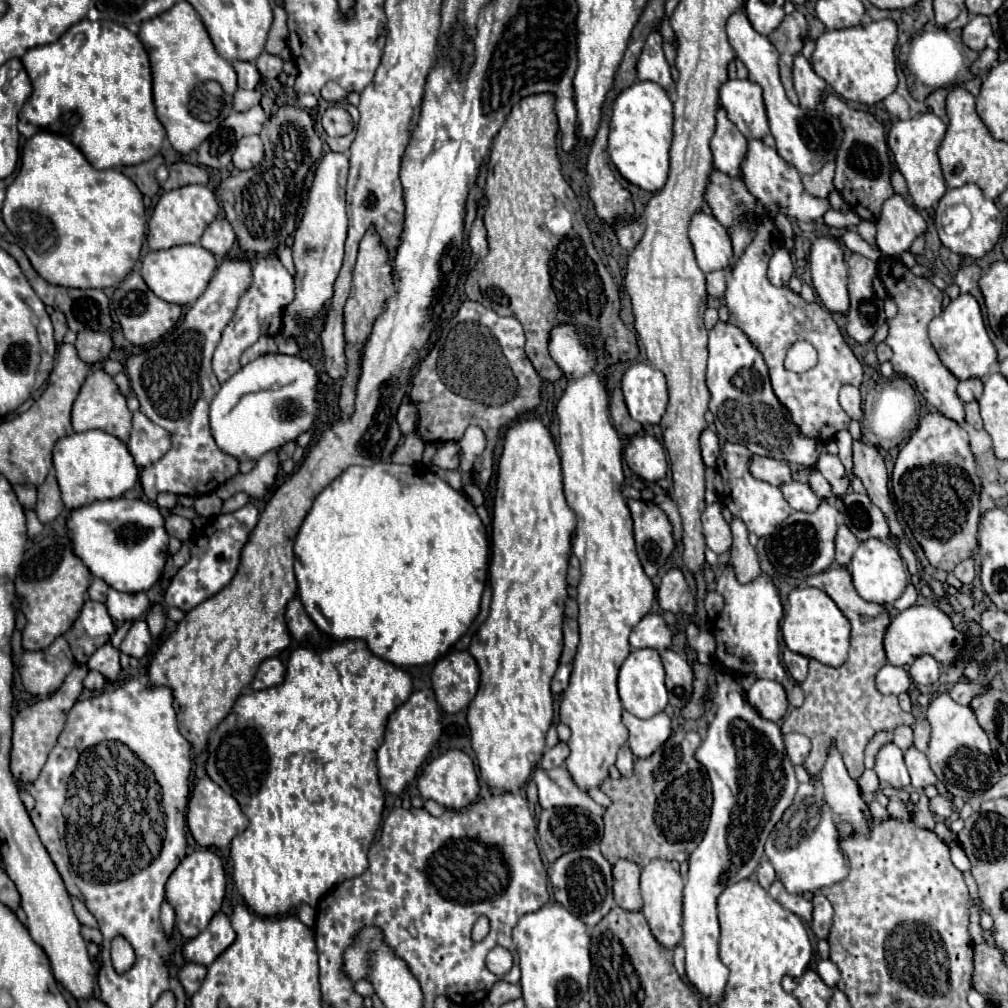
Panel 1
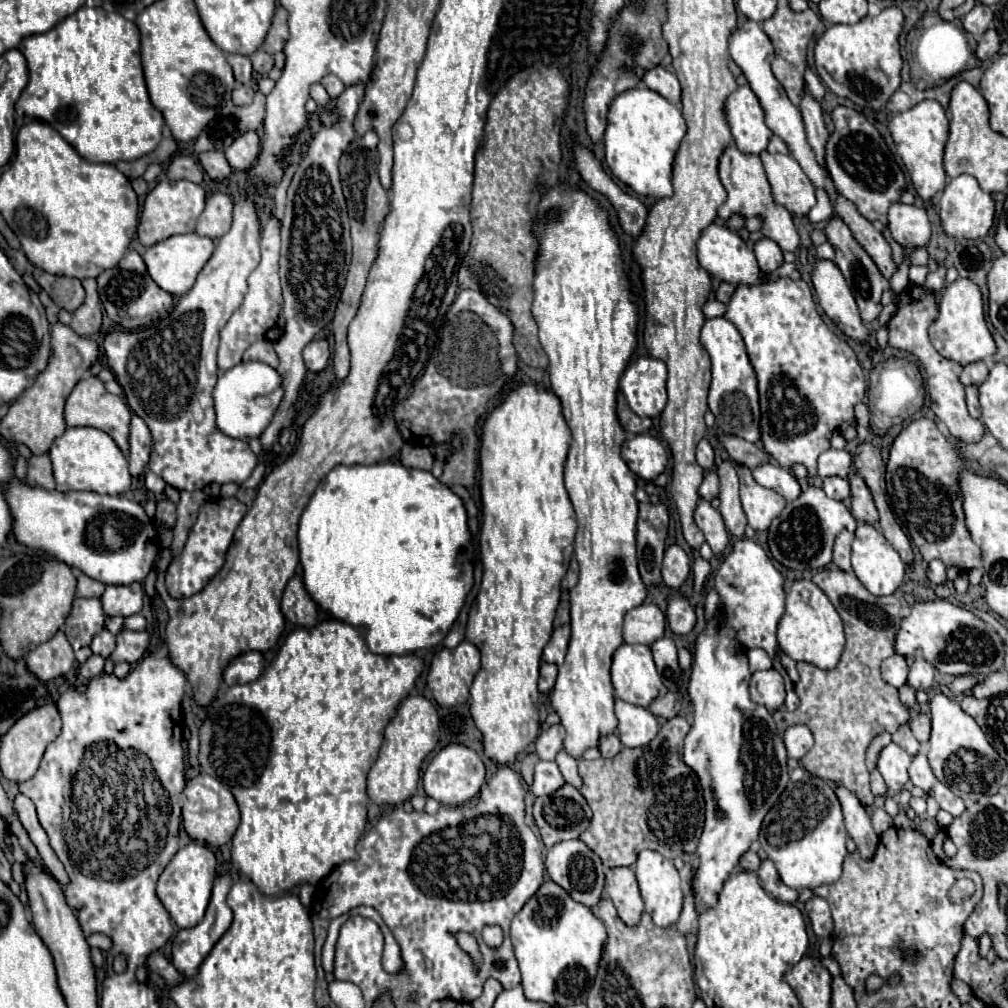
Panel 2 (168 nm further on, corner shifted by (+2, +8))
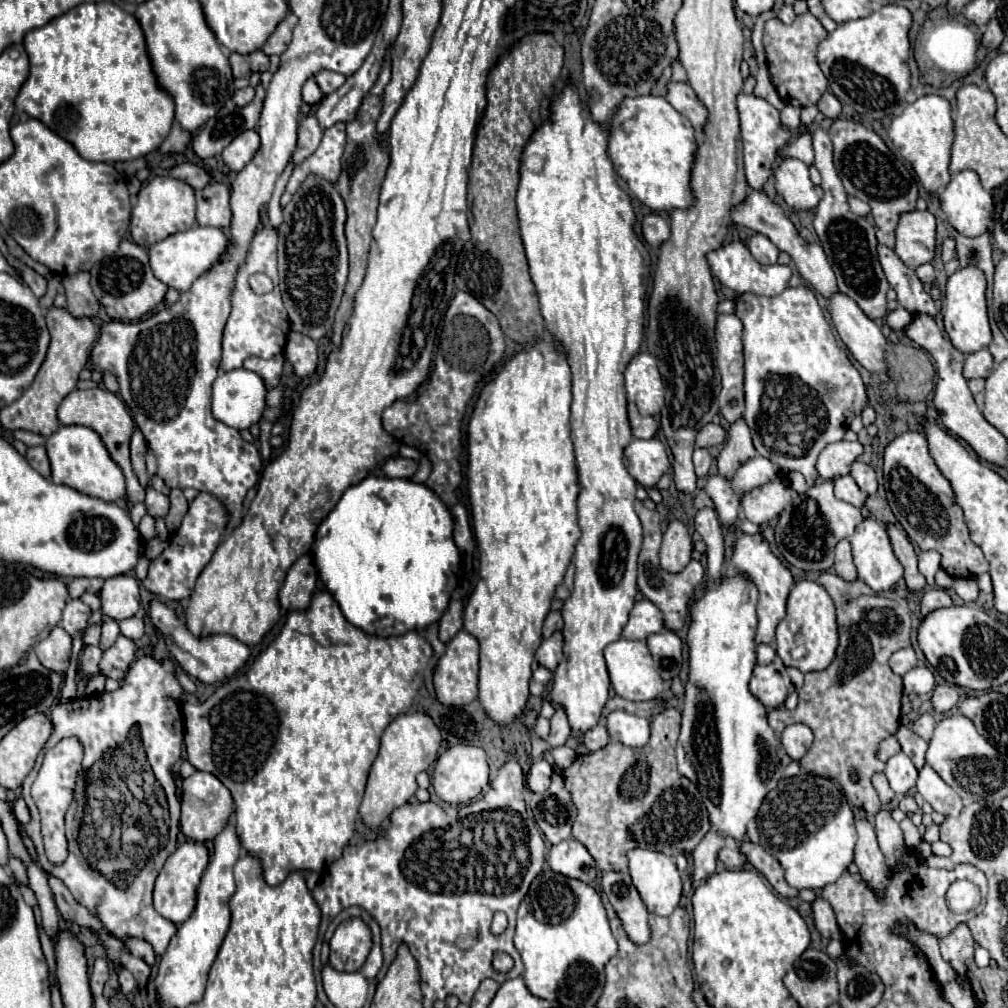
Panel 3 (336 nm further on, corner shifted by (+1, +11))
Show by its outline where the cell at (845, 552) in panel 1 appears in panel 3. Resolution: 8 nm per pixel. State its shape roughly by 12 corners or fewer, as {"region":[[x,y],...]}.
{"region":[[849,540],[835,550],[837,576],[847,582],[857,580]]}

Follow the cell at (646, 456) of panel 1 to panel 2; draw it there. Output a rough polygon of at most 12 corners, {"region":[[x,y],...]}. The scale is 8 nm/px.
{"region":[[656,437],[624,441],[622,459],[638,477],[654,481],[668,455]]}

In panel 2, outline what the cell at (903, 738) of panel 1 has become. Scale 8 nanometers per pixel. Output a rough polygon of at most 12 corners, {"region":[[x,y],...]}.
{"region":[[902,725],[892,741],[906,753],[916,755],[920,743],[908,725]]}

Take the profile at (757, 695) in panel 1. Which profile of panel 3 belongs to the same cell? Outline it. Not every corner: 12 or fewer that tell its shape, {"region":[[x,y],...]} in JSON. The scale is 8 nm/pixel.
{"region":[[779,660],[755,666],[749,688],[777,708],[791,690]]}

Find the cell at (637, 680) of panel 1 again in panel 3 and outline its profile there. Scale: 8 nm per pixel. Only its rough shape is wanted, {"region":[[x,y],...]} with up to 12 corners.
{"region":[[643,640],[605,648],[611,686],[633,702],[655,700],[663,678]]}

